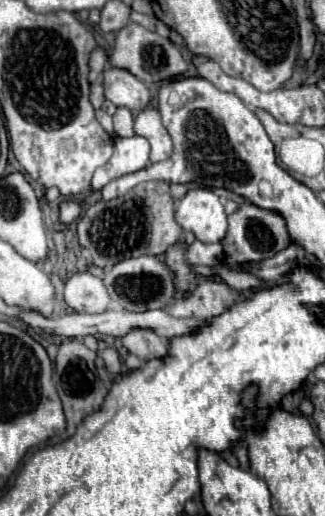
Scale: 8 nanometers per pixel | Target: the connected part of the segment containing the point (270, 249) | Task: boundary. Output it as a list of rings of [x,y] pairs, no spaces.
[[[242,203],[236,213],[228,217],[228,233],[224,237],[224,251],[226,251],[226,265],[234,271],[240,269],[246,261],[262,261],[274,257],[278,251],[290,245],[290,235],[286,231],[286,223],[280,215],[260,209],[252,203]]]

